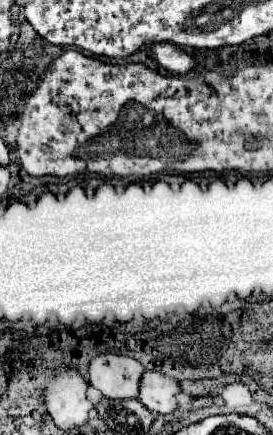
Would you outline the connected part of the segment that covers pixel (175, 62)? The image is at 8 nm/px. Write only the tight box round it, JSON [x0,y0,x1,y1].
[149,44,197,74]

